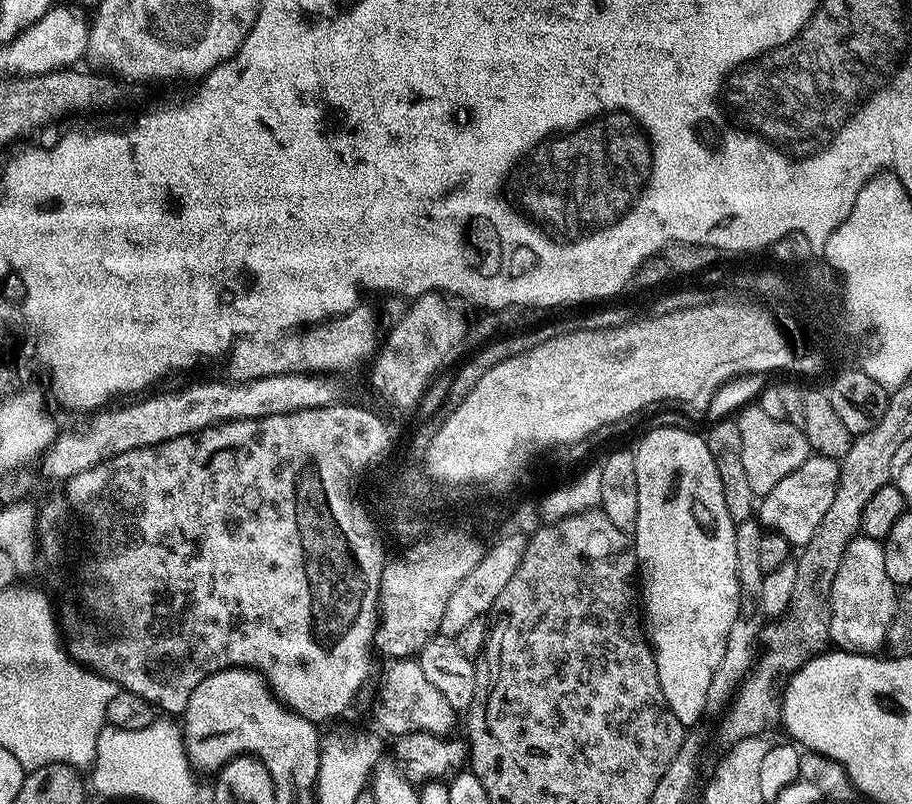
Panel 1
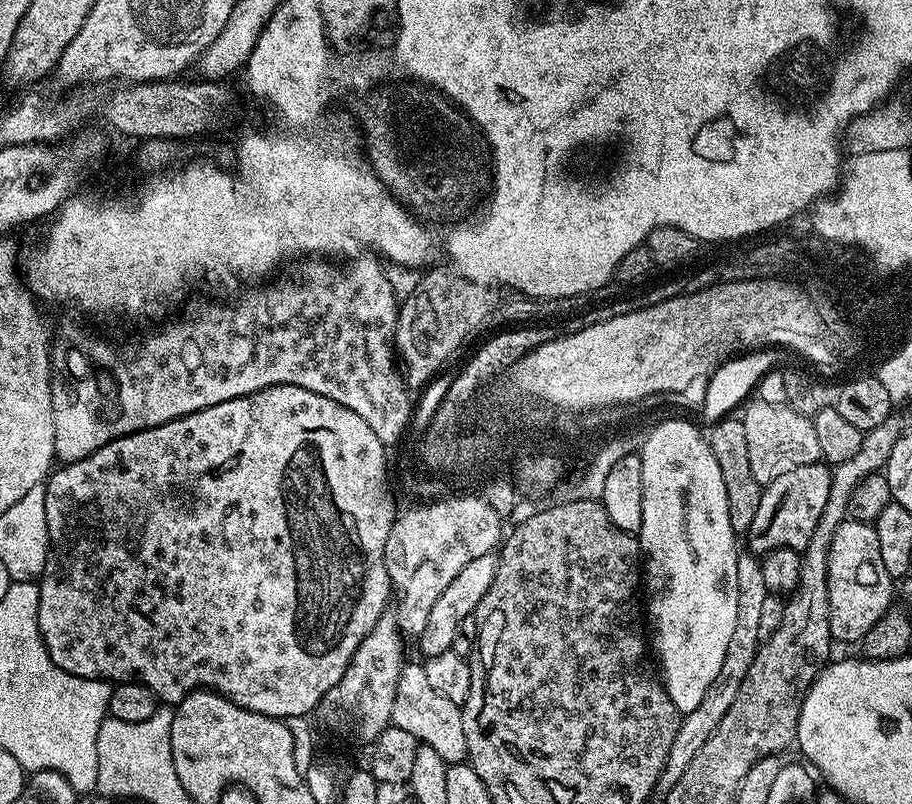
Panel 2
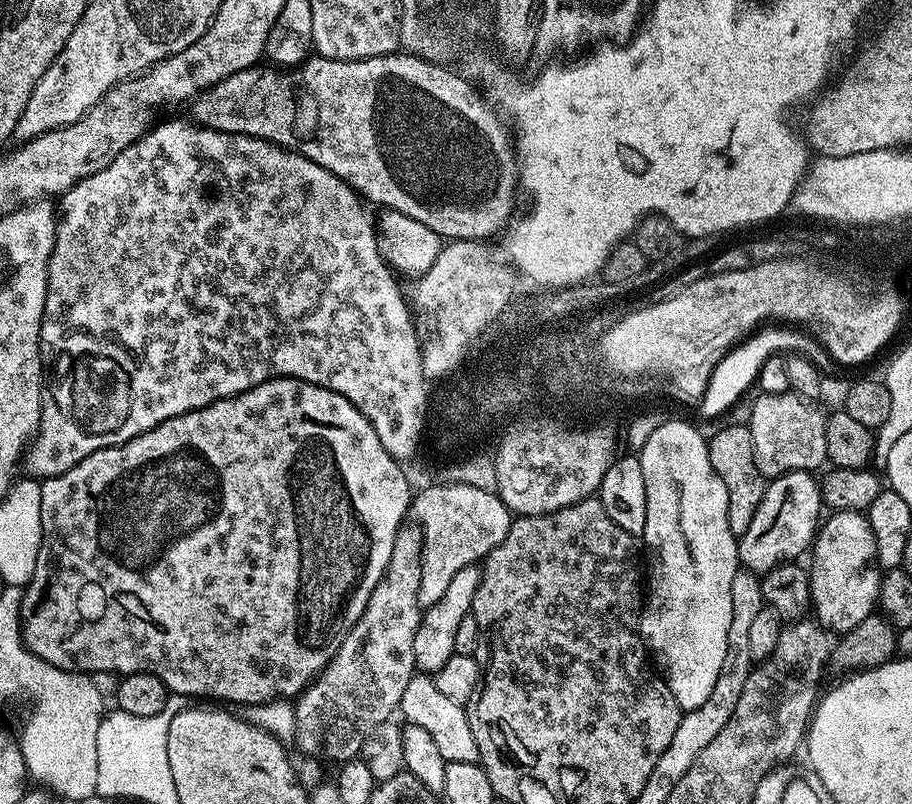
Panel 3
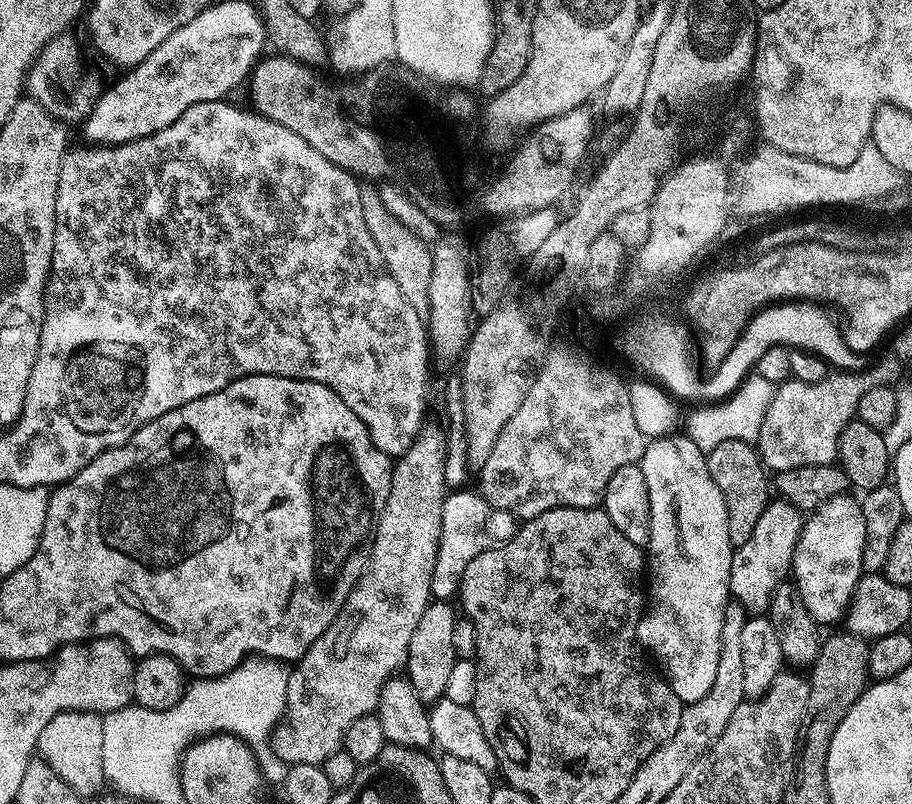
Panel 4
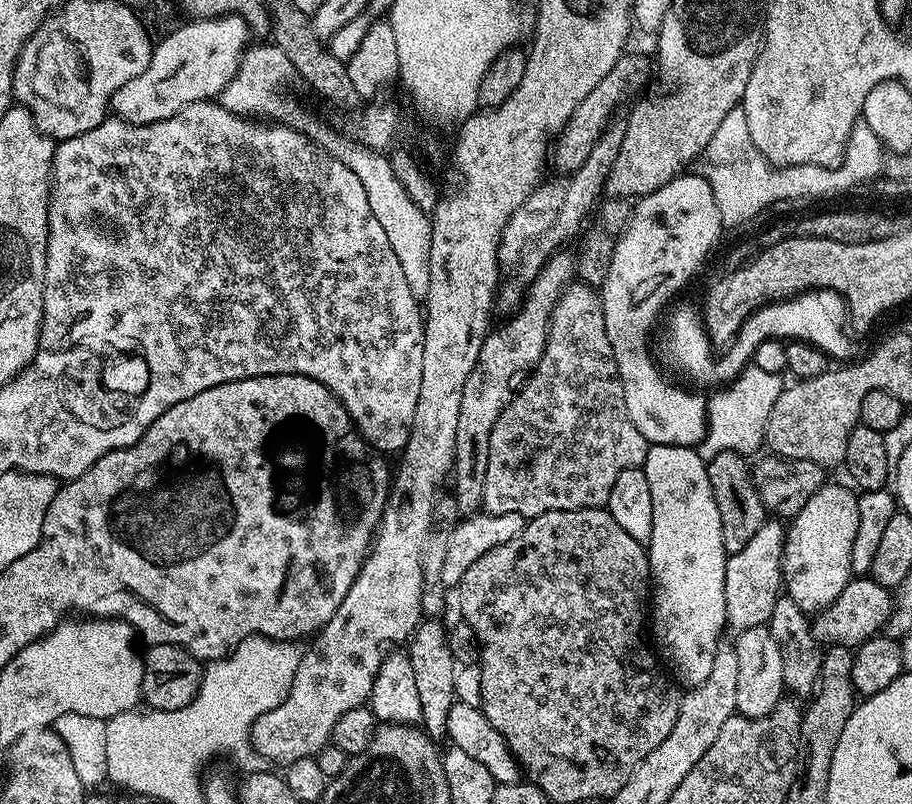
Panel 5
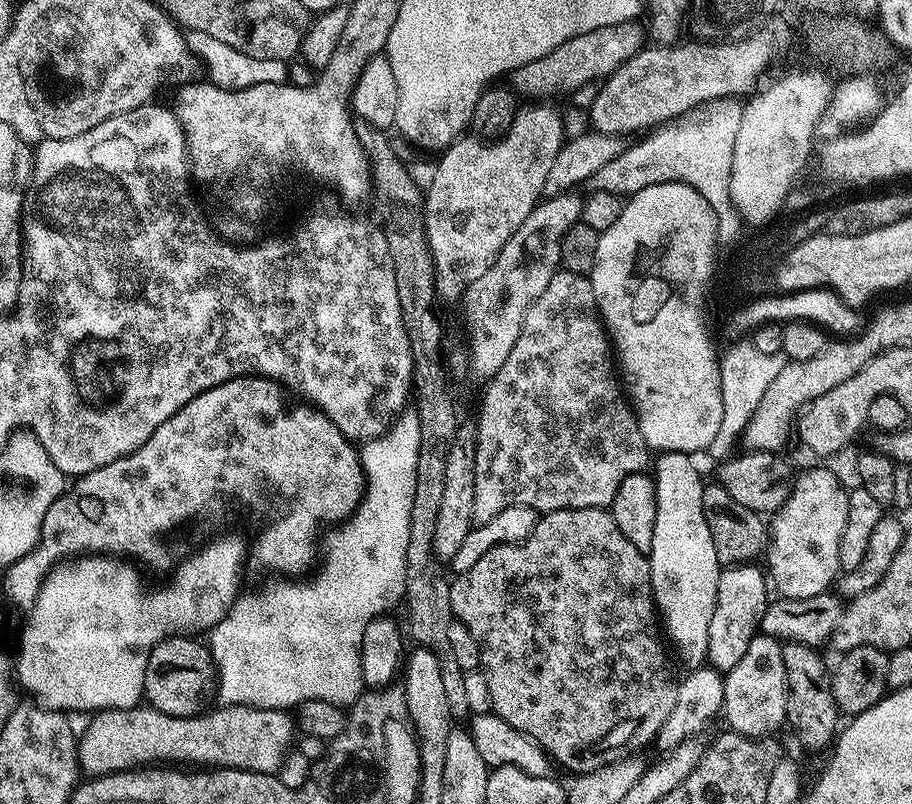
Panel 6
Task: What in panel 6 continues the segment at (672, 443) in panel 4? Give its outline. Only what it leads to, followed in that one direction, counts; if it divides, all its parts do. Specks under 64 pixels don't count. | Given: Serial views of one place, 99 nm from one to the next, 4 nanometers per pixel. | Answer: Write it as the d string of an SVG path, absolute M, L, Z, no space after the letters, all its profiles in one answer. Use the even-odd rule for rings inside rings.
M661 452L655 457L654 479L656 482L656 501L658 514L654 518L654 542L650 553L652 565L652 596L656 599L656 611L662 621L662 628L668 631L685 669L701 667L708 659L710 642L710 620L714 618L714 608L718 598L718 578L722 565L714 550L714 538L710 538L710 526L702 510L702 494L706 483L700 477L696 464L687 452Z

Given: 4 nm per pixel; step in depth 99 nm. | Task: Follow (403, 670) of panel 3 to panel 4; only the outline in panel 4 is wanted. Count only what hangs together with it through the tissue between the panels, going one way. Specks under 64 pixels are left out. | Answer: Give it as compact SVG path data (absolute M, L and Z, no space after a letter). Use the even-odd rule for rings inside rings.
M428 432L417 436L410 450L404 452L392 466L390 498L386 498L386 510L378 522L376 541L372 547L372 560L362 579L344 603L344 609L334 623L306 650L303 658L295 661L288 673L286 694L286 723L272 733L272 749L289 766L293 764L323 765L330 754L341 751L346 732L358 718L373 715L379 709L380 695L388 680L408 663L410 637L422 618L422 610L433 599L430 578L434 578L434 562L438 558L438 542L442 530L442 506L446 495L444 460L446 436L440 432Z

